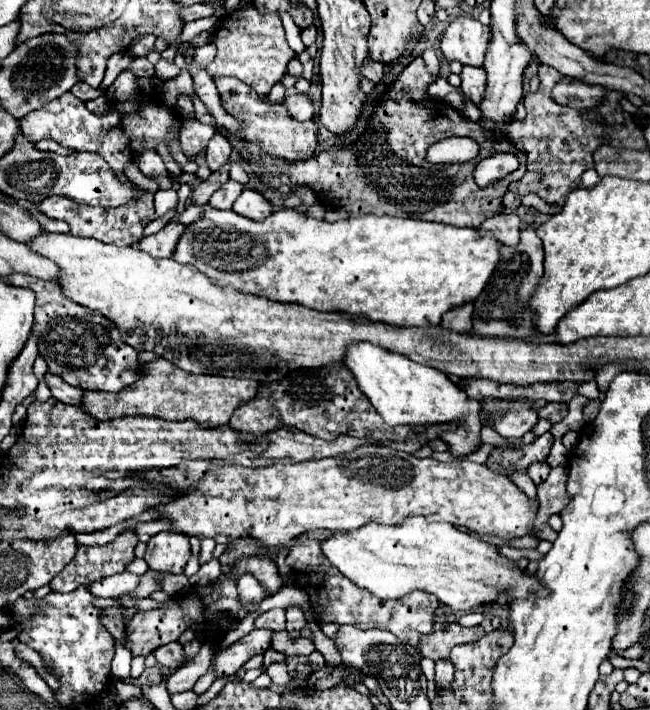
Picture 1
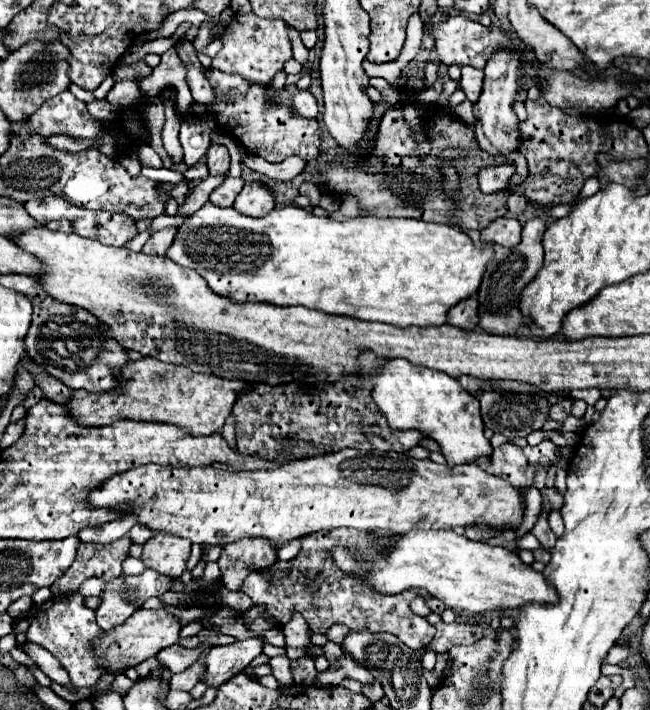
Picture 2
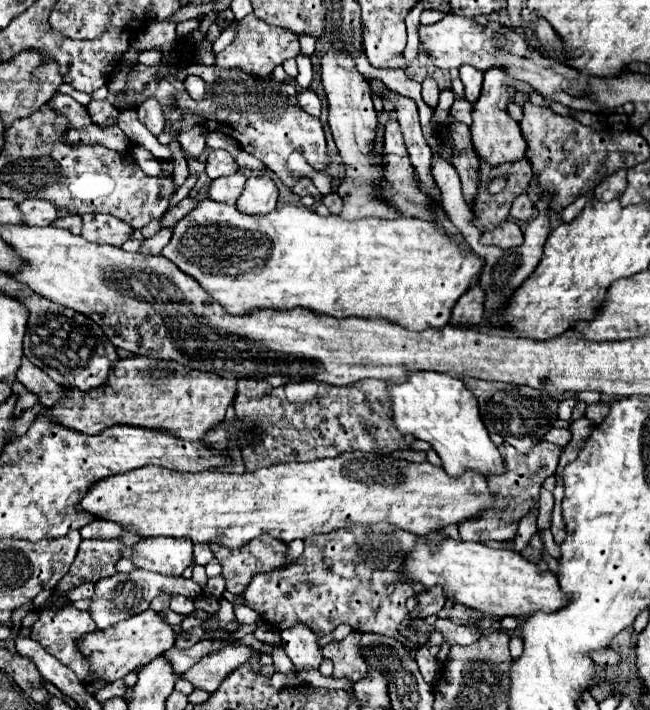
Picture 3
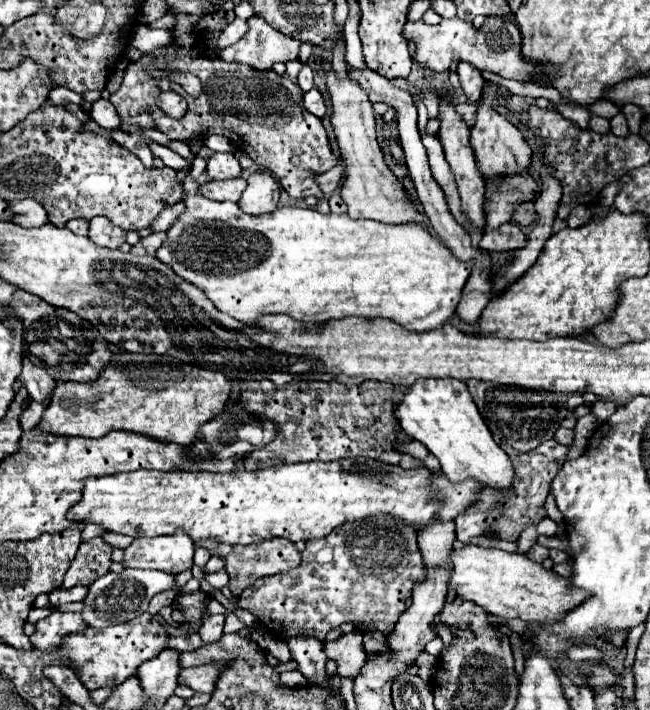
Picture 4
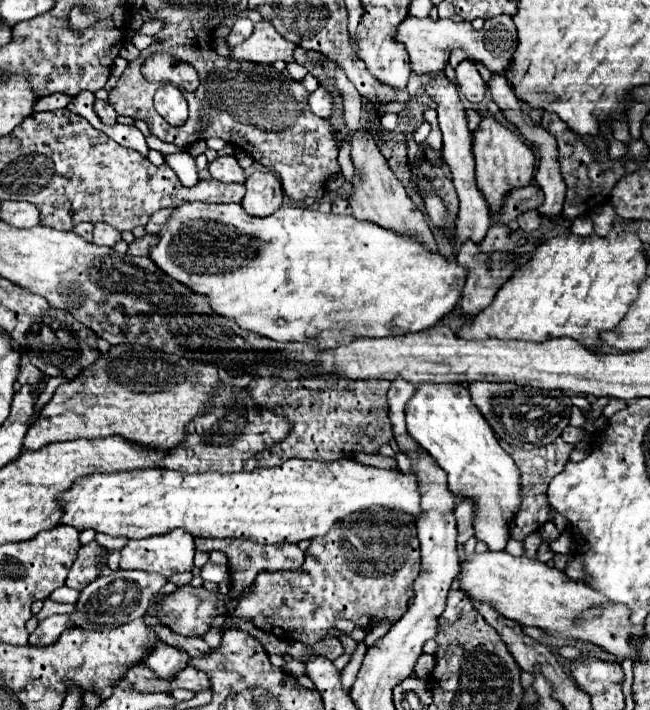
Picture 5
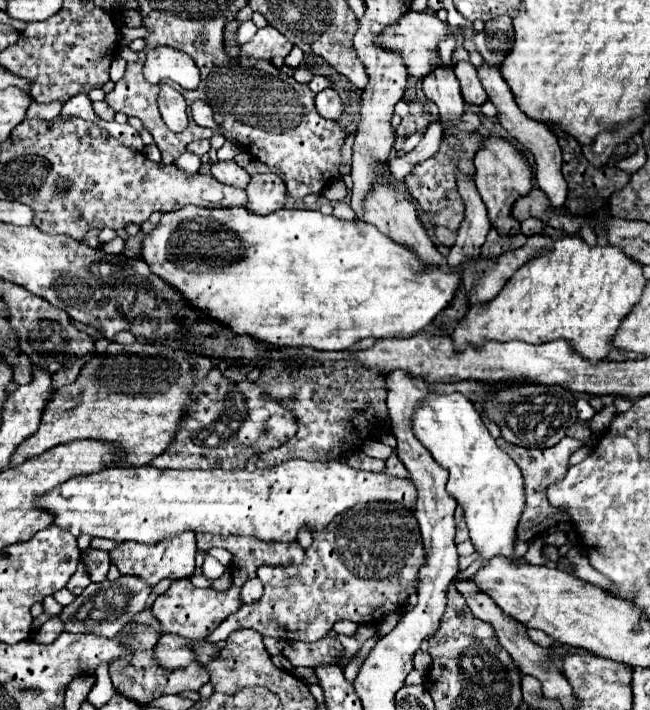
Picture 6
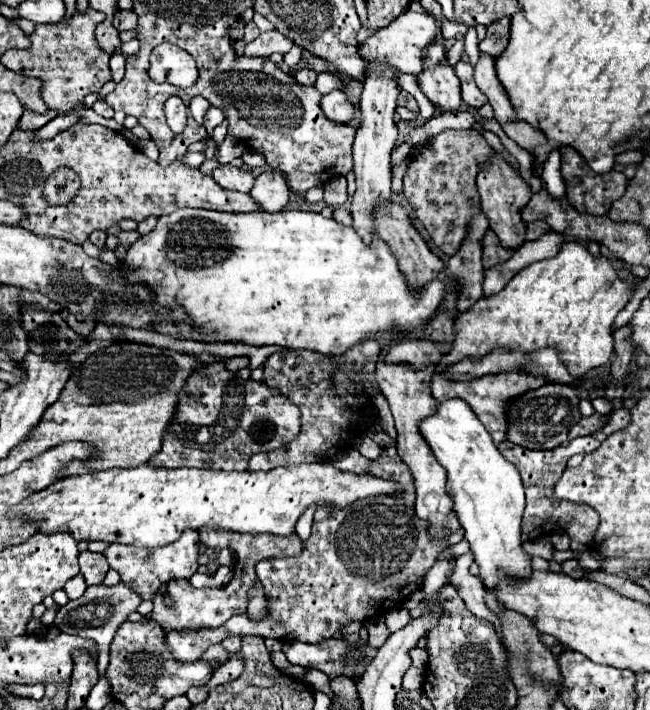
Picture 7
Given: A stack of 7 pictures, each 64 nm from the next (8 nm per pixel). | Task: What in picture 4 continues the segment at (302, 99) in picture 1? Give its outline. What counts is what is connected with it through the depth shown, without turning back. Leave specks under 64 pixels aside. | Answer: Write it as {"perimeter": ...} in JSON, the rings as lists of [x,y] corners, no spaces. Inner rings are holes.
{"perimeter":[[[312,88],[310,92],[306,92],[304,94],[304,108],[310,112],[310,114],[314,114],[314,116],[318,116],[318,118],[324,118],[326,116],[326,104],[324,104],[324,98],[322,98],[322,94],[316,90],[316,88]]]}

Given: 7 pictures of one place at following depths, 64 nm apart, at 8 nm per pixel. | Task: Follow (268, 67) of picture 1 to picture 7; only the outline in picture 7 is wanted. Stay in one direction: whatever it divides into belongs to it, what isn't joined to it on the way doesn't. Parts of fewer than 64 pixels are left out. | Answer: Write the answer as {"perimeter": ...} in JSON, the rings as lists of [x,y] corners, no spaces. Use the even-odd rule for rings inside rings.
{"perimeter":[[[272,30],[272,32],[260,34],[256,40],[246,44],[246,52],[244,54],[246,56],[272,56],[274,52],[286,54],[292,46],[294,46],[292,40],[282,36],[278,30]]]}

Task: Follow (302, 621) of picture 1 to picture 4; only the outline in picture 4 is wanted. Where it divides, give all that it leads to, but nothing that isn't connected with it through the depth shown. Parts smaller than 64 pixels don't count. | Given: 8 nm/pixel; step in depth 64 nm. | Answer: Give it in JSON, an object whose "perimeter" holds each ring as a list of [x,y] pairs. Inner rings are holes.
{"perimeter":[[[298,636],[288,640],[288,648],[292,652],[292,660],[298,662],[298,670],[308,678],[308,682],[328,688],[330,676],[326,672],[326,654],[324,646],[318,640],[312,640],[310,636]]]}

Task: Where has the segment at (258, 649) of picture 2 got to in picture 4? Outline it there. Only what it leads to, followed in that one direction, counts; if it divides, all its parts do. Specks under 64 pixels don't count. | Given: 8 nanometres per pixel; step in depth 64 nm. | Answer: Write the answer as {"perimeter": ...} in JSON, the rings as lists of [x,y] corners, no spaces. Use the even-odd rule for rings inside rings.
{"perimeter":[[[220,662],[206,664],[206,666],[196,666],[196,668],[184,668],[182,678],[178,678],[178,684],[184,684],[184,686],[192,688],[194,692],[212,694],[216,678],[222,670],[224,670],[224,664],[220,664]]]}

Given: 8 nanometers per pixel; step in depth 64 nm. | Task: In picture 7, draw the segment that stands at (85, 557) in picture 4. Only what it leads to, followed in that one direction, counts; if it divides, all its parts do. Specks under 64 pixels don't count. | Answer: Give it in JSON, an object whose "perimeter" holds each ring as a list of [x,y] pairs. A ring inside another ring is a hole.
{"perimeter":[[[82,574],[74,576],[72,580],[68,580],[68,582],[64,584],[64,592],[68,594],[70,600],[76,600],[78,596],[82,596],[84,590],[86,590],[86,582],[84,582],[84,576],[82,576]]]}

